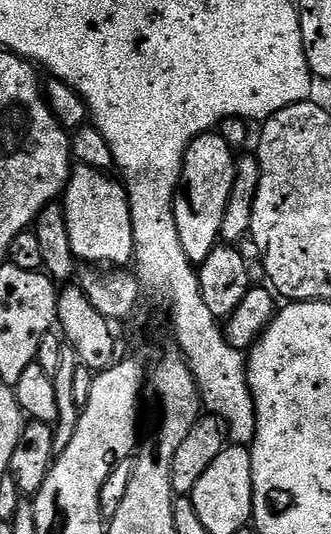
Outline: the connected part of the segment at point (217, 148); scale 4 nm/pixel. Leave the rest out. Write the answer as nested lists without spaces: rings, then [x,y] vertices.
[[[216,131],[197,136],[187,146],[181,167],[181,182],[173,199],[173,213],[179,242],[183,242],[183,254],[187,254],[189,263],[194,266],[202,264],[221,240],[220,227],[228,198],[231,197],[232,183],[235,182],[236,166],[234,148],[227,146]]]

